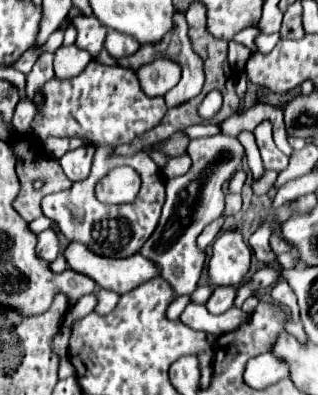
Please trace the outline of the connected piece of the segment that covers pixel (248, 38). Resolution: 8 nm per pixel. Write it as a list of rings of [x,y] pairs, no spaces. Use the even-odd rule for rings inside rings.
[[[254,27],[254,29],[244,29],[244,31],[240,31],[240,33],[234,37],[234,41],[236,41],[236,43],[242,43],[242,45],[246,45],[246,47],[250,47],[252,51],[256,51],[256,49],[254,49],[254,37],[256,37],[258,33],[260,33],[258,27]]]

